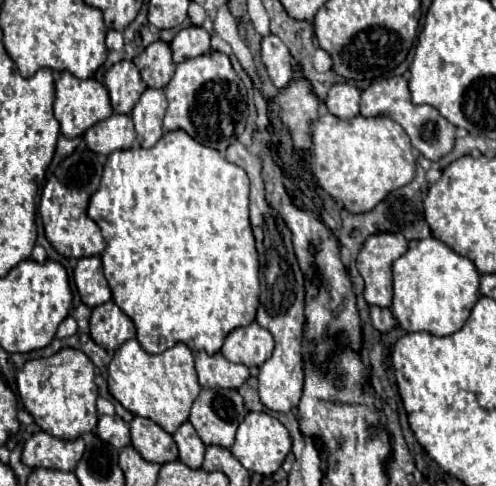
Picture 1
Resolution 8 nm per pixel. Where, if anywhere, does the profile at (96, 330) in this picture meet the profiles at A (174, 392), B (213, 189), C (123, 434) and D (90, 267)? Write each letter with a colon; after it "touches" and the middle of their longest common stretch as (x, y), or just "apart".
A: touches (123, 343)
B: touches (127, 316)
C: apart
D: touches (101, 304)

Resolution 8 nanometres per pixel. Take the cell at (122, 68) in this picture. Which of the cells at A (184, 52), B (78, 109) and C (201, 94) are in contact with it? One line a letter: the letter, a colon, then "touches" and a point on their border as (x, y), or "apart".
A: apart
B: touches (109, 97)
C: apart

